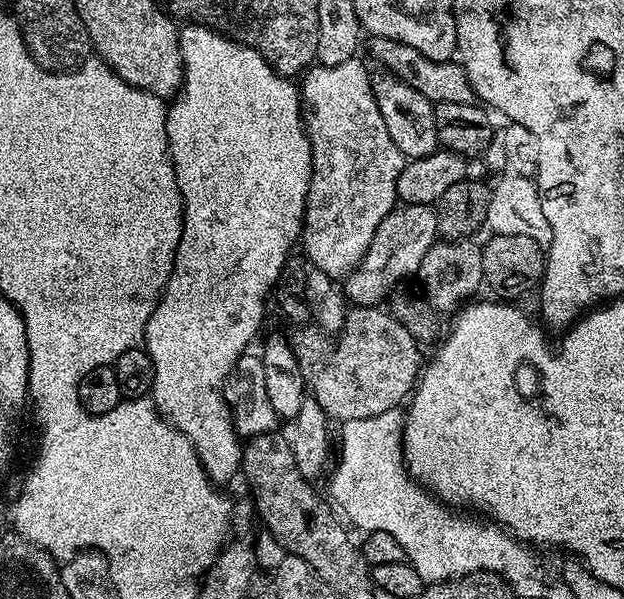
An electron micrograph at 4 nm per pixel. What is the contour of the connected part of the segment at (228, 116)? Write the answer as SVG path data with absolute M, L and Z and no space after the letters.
M200 23L184 26L179 32L179 48L183 54L183 85L179 94L170 100L167 108L167 148L173 161L173 169L177 177L177 189L183 198L183 232L181 241L175 250L175 263L171 267L171 275L167 279L167 286L159 296L153 313L145 325L142 346L153 365L153 381L149 398L154 403L159 414L167 422L174 425L193 445L205 473L212 483L223 485L236 474L240 474L243 466L243 448L241 436L235 429L232 408L229 406L228 396L225 394L225 384L234 372L239 356L248 350L247 343L255 339L259 326L263 323L263 306L272 294L273 288L283 274L283 266L288 255L292 254L291 247L300 242L303 233L303 214L307 208L307 194L311 184L311 142L307 136L305 111L301 106L301 91L295 87L290 78L280 75L271 62L259 51L237 43L233 39L214 31L212 27L202 27Z

